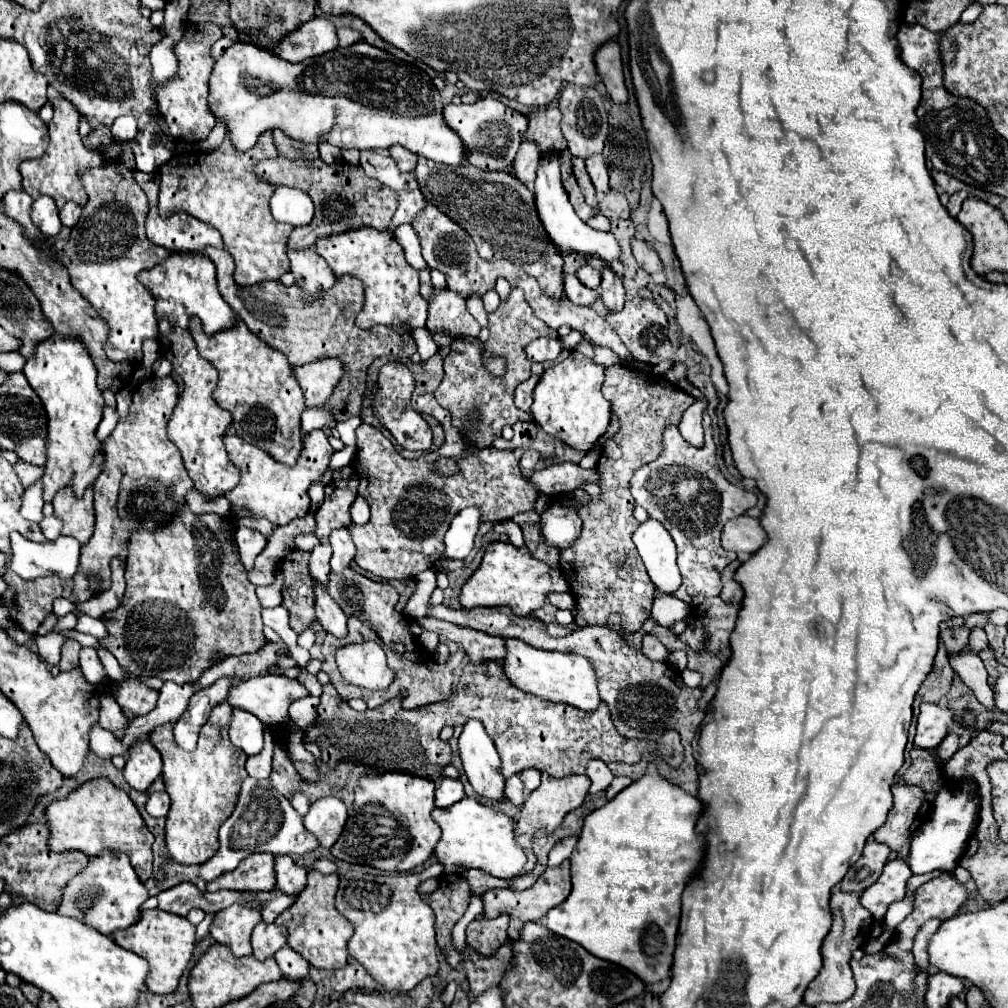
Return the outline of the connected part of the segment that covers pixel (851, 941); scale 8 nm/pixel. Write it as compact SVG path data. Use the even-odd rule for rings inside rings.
M840 888L832 894L830 900L832 912L834 912L834 924L832 930L826 936L826 942L822 944L822 958L824 958L824 968L818 974L814 982L810 982L810 988L804 994L804 1004L814 1006L820 1002L844 1002L854 994L854 976L850 968L852 952L860 946L866 944L870 938L870 928L872 928L872 914L866 912L866 908L860 904L860 894L856 892L842 892Z

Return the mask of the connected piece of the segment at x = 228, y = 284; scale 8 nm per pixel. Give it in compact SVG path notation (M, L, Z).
M204 248L202 254L216 264L218 272L218 290L222 298L242 316L242 322L262 338L270 348L282 352L290 364L302 366L308 362L316 362L322 358L340 358L346 362L346 380L338 384L334 396L326 404L334 404L338 408L338 420L348 420L352 416L360 416L362 408L362 394L366 388L366 370L368 366L382 356L394 358L410 358L416 352L416 342L412 334L398 332L386 326L374 326L370 330L362 330L354 324L358 312L364 304L364 286L362 280L354 276L342 276L336 284L318 296L306 296L296 284L284 286L282 282L262 282L250 288L236 286L234 274L234 260L224 248Z

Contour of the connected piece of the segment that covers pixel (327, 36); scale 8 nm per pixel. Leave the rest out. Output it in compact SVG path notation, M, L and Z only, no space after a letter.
M314 18L302 24L298 32L286 36L286 44L282 44L282 48L272 48L270 52L288 62L302 62L306 58L332 52L338 46L336 26L328 18Z

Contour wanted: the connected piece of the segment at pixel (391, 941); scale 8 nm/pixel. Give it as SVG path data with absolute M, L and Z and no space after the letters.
M435 863L420 873L366 874L352 870L340 876L336 908L354 926L354 936L348 942L348 952L366 972L384 988L408 992L424 978L436 976L438 946L434 934L434 912L420 898L418 886L429 879L441 877L444 867Z

